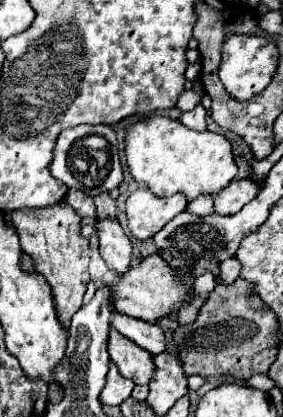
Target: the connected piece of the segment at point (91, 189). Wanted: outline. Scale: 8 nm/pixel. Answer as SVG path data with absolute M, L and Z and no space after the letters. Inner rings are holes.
M79 124L75 128L63 130L57 138L55 156L53 156L53 162L51 162L51 174L57 180L61 180L67 188L77 188L81 192L87 192L89 196L97 196L101 192L109 192L113 188L119 188L119 184L123 182L123 168L121 168L121 162L119 162L119 156L117 156L117 134L115 134L115 130L107 124L103 124L103 126ZM91 134L103 136L111 144L111 164L95 164L91 160L91 156L85 158L85 152L81 152L79 146L81 146L81 140L85 136L91 136Z

